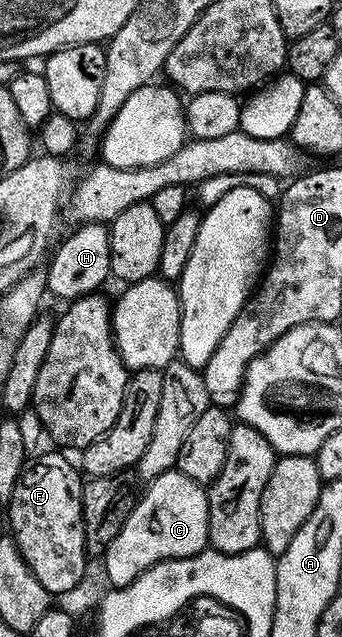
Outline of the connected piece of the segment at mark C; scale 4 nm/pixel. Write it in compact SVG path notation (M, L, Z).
M168 472L154 478L146 489L101 557L103 570L115 588L133 584L139 574L158 562L191 558L209 546L209 504L205 487L197 484L197 480L189 480L189 476Z

